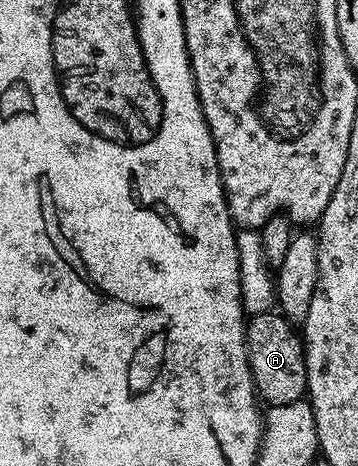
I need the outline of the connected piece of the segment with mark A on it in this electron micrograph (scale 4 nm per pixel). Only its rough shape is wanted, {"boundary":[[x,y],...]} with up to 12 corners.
{"boundary":[[281,312],[246,322],[254,388],[267,406],[303,400],[306,350]]}

